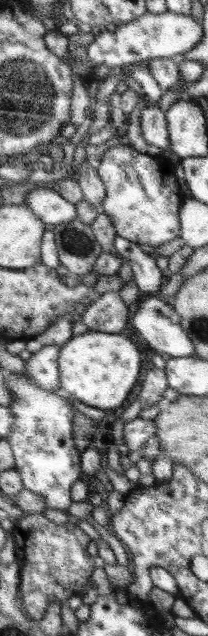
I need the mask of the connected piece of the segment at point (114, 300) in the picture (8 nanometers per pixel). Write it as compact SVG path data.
M119 292L101 294L96 301L87 303L85 312L81 314L81 323L91 332L119 333L127 327L130 308Z

